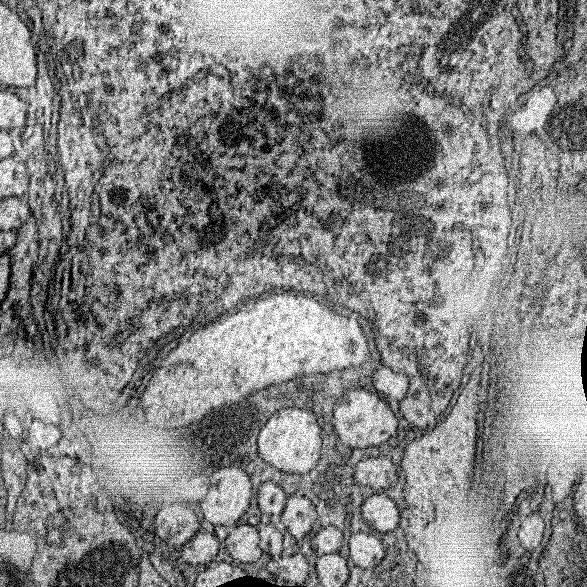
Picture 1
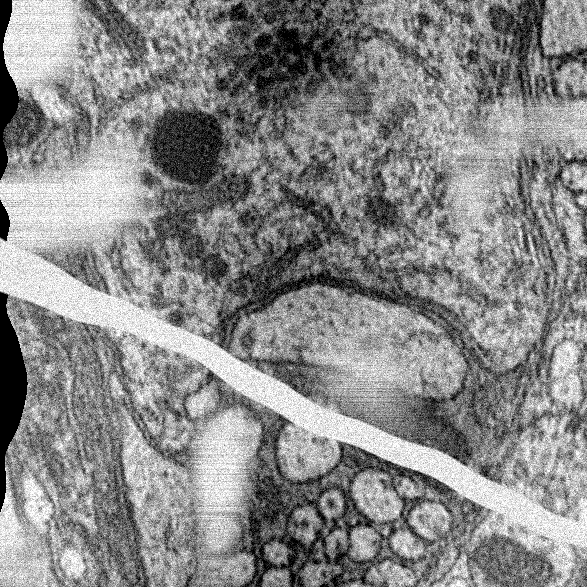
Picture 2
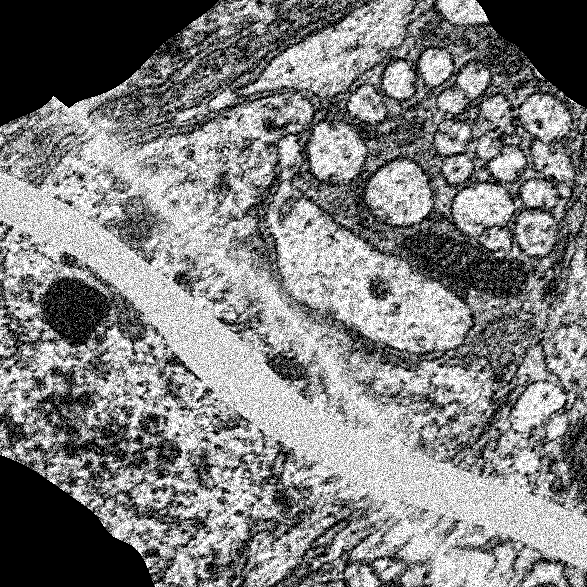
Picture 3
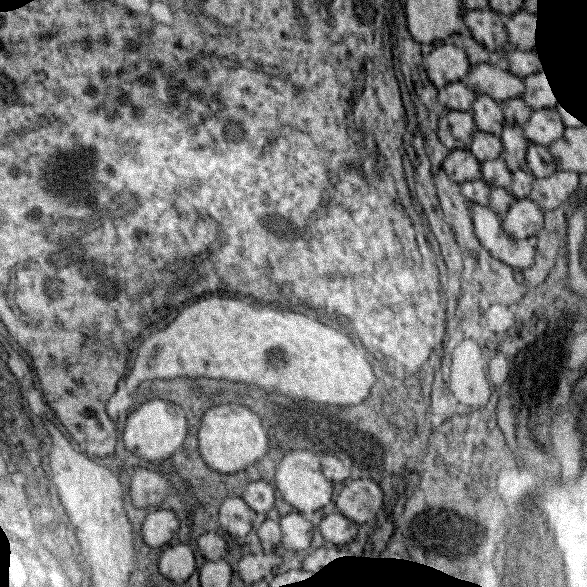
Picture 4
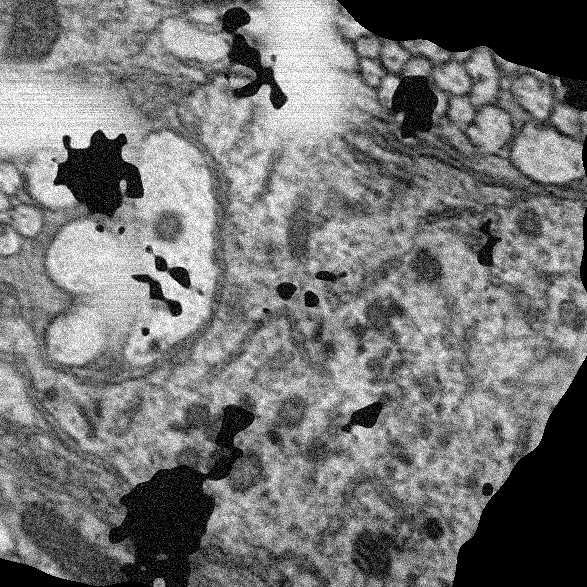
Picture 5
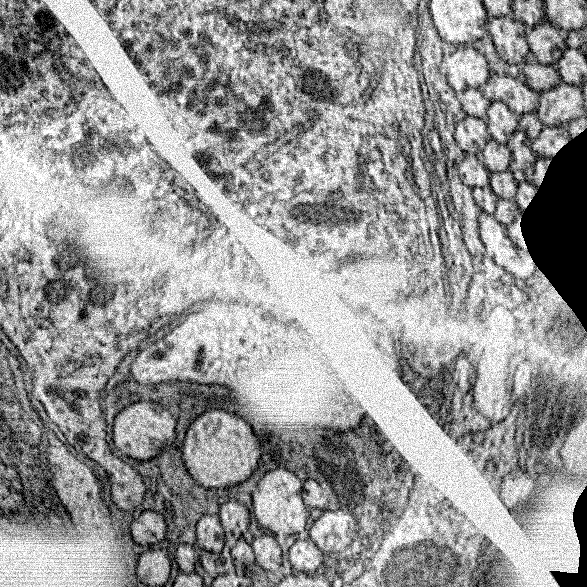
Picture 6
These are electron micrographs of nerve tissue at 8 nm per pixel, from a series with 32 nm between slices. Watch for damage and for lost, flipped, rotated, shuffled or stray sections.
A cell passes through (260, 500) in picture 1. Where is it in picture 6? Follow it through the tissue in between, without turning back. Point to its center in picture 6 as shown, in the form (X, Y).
(234, 517)

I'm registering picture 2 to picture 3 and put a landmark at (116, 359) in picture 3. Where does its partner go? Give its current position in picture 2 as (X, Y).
(251, 146)

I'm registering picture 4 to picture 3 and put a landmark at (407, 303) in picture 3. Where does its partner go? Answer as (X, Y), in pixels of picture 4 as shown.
(306, 366)

